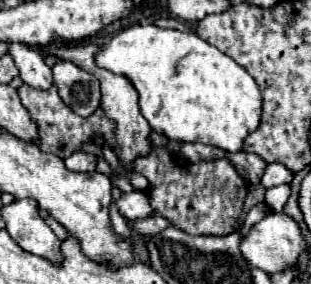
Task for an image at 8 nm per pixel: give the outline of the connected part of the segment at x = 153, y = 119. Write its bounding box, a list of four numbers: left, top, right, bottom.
[96,24,262,152]

